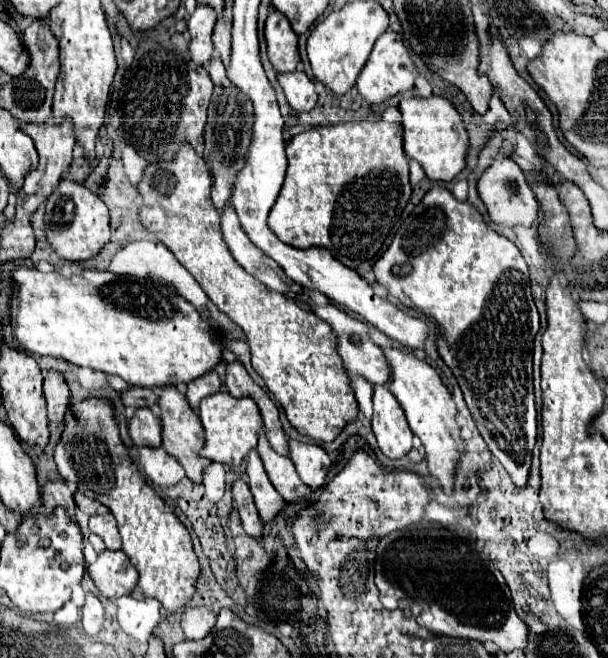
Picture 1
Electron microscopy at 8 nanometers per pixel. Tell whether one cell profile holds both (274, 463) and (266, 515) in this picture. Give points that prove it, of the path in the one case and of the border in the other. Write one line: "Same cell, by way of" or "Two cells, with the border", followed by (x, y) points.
Two cells, with the border (256, 449), (269, 476), (269, 481), (271, 481), (276, 492), (279, 492), (286, 502)

